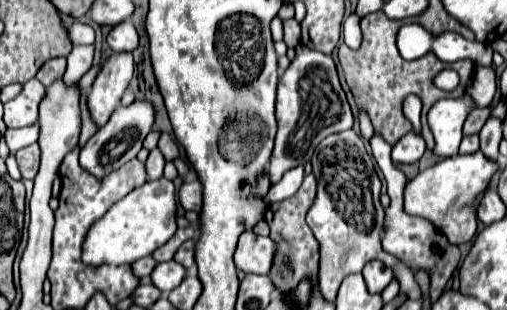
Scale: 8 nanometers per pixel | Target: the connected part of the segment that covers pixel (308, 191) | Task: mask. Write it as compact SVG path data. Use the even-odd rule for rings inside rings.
M305 175L303 185L299 187L299 191L293 197L269 205L269 209L265 213L265 221L271 227L271 237L277 241L277 253L275 253L275 261L273 261L273 269L271 269L269 277L277 285L277 291L281 291L281 293L291 291L305 275L309 275L311 279L313 279L313 275L317 275L319 243L315 241L315 235L311 233L309 225L305 223L305 215L311 209L315 195L317 195L315 175Z

